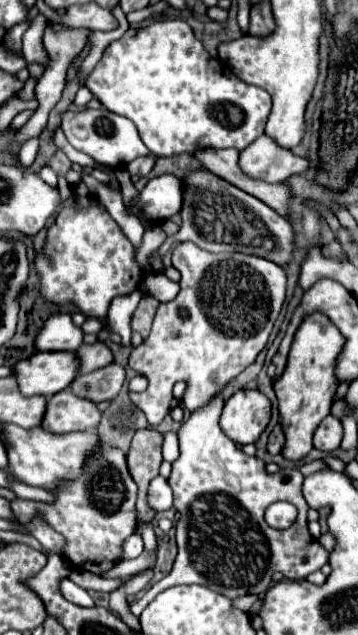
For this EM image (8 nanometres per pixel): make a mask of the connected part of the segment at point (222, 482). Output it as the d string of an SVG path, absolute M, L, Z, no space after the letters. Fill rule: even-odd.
M217 393L217 397L211 397L201 409L195 409L179 429L179 457L177 457L177 461L173 461L173 471L169 477L169 485L175 495L173 507L181 515L177 521L177 535L175 535L177 543L179 543L179 555L173 563L171 573L167 577L163 577L161 581L157 581L139 601L131 603L131 613L135 617L139 617L141 611L161 591L175 587L175 585L197 583L197 585L209 587L221 595L227 595L231 599L235 599L239 595L247 595L247 593L263 595L271 585L273 573L279 571L287 579L305 579L309 573L321 569L329 559L329 553L319 545L317 539L311 537L309 527L307 527L309 505L305 503L305 499L301 495L303 475L297 469L281 469L271 475L265 471L265 461L261 461L259 457L245 455L219 429L217 419L221 415L223 405L225 405L225 399L221 397L221 393ZM281 499L293 503L299 509L297 521L285 531L277 531L277 529L269 527L263 519L265 509L271 503L281 501Z

